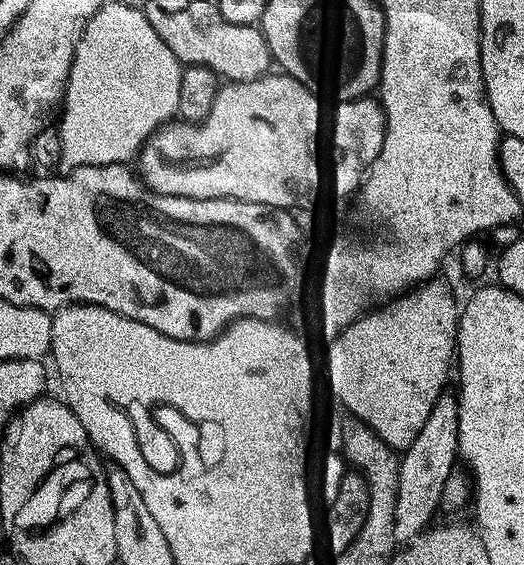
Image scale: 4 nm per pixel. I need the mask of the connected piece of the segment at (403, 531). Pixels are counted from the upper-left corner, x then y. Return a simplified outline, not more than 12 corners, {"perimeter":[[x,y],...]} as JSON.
{"perimeter":[[444,394],[400,460],[394,539],[435,523],[460,464],[460,406]]}

